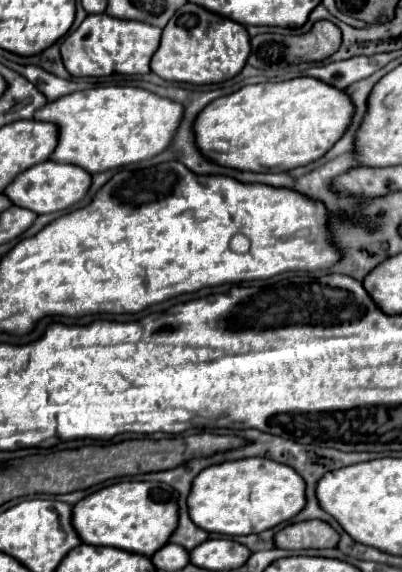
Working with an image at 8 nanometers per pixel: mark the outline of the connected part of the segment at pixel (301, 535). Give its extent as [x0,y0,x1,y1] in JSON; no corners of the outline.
[276,519,340,549]

